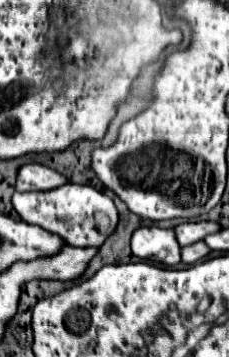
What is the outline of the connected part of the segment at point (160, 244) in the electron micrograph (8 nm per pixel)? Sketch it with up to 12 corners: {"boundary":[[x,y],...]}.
{"boundary":[[139,227],[131,239],[139,259],[175,267],[181,247],[173,229]]}

